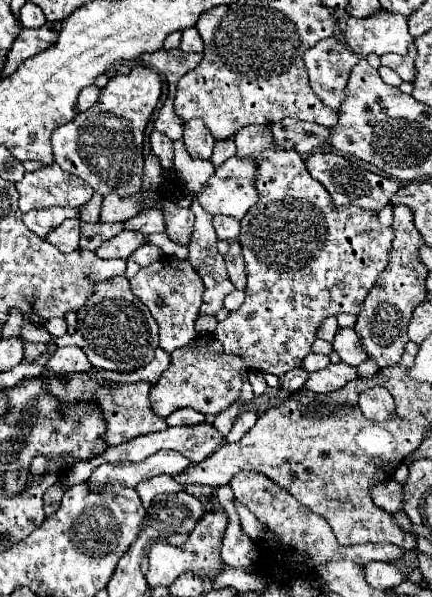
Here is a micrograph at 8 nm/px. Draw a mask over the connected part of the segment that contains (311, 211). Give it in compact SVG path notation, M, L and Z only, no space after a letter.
M246 125L234 137L238 157L256 159L256 191L258 203L240 221L240 245L246 259L246 301L238 311L232 311L218 323L214 335L222 343L224 353L238 355L248 367L256 371L270 371L282 377L286 371L302 365L316 339L316 329L322 319L340 313L360 313L362 303L372 289L376 277L388 265L388 253L394 239L394 229L378 221L376 211L360 209L354 205L336 209L328 191L316 183L296 151L276 151L274 137L266 125Z

